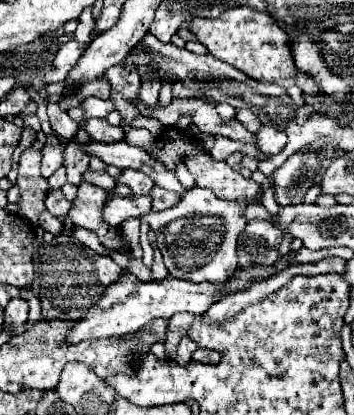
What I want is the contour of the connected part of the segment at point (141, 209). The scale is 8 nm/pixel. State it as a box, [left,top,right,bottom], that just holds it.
[103,191,151,225]

